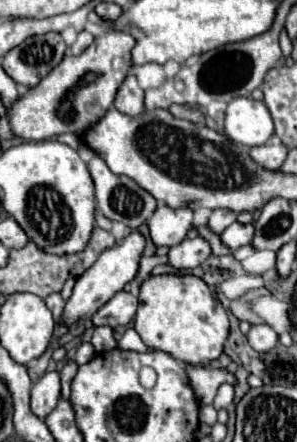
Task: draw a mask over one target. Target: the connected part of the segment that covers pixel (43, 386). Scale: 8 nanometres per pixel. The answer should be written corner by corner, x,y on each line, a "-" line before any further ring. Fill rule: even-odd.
45,372
41,380
37,380
31,386
31,410
37,418
45,420
45,416
57,406
57,400
61,396
61,384
59,384
59,374

